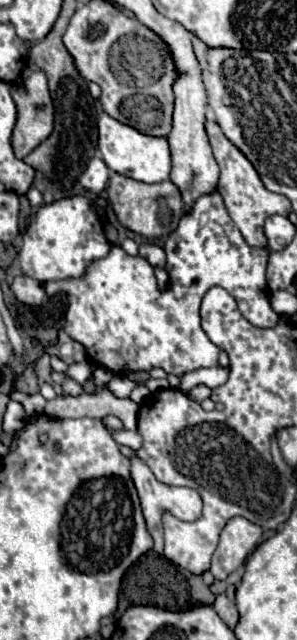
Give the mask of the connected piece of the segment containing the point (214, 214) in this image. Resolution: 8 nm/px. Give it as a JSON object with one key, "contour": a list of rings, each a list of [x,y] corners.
{"contour":[[[219,192],[209,196],[201,196],[191,214],[183,216],[177,230],[165,242],[167,254],[167,274],[169,274],[169,288],[165,292],[157,290],[157,280],[153,274],[153,266],[141,256],[127,256],[121,246],[111,246],[105,258],[93,260],[85,274],[79,278],[47,282],[45,291],[48,296],[58,292],[65,292],[69,296],[69,308],[65,314],[63,330],[85,346],[89,358],[99,362],[99,366],[111,370],[113,374],[125,374],[127,370],[151,370],[155,366],[163,368],[167,374],[181,376],[189,370],[217,366],[219,352],[207,334],[201,328],[201,300],[209,288],[221,286],[225,288],[235,300],[241,314],[257,328],[273,328],[279,322],[279,314],[275,314],[269,306],[269,288],[265,282],[265,266],[267,266],[267,250],[251,248],[243,242],[243,236],[235,222],[229,218]]]}

